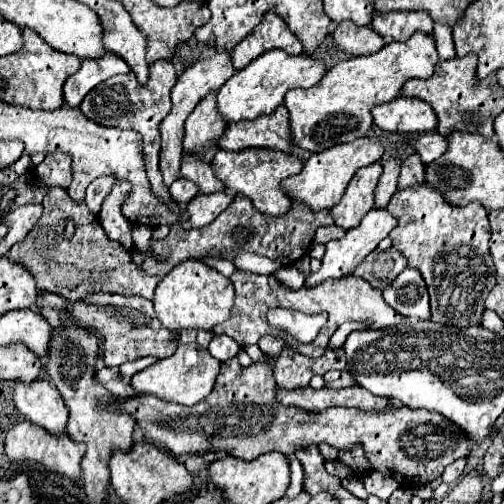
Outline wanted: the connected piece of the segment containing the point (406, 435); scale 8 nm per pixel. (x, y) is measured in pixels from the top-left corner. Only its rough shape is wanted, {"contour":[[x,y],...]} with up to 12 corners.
{"contour":[[221,365],[209,397],[127,413],[173,457],[253,461],[361,445],[373,471],[423,487],[469,455],[425,409],[283,407],[271,365]]}

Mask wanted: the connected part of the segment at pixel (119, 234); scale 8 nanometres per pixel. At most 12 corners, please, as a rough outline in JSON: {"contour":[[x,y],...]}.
{"contour":[[115,181],[99,213],[101,227],[125,249],[133,247],[131,223],[121,215],[129,185]]}

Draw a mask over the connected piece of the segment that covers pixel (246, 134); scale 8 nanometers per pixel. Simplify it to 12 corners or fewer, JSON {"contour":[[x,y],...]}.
{"contour":[[287,107],[229,123],[217,145],[291,153]]}

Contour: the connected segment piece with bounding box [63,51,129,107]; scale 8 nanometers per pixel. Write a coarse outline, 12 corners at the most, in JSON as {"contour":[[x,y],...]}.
{"contour":[[113,51],[83,59],[65,81],[65,105],[79,107],[93,87],[129,73],[125,59]]}

